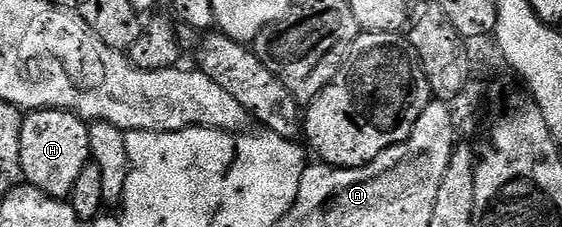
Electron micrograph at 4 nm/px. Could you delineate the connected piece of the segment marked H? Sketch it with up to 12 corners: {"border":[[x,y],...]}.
{"border":[[67,110],[22,119],[22,177],[69,199],[91,165],[90,128]]}

